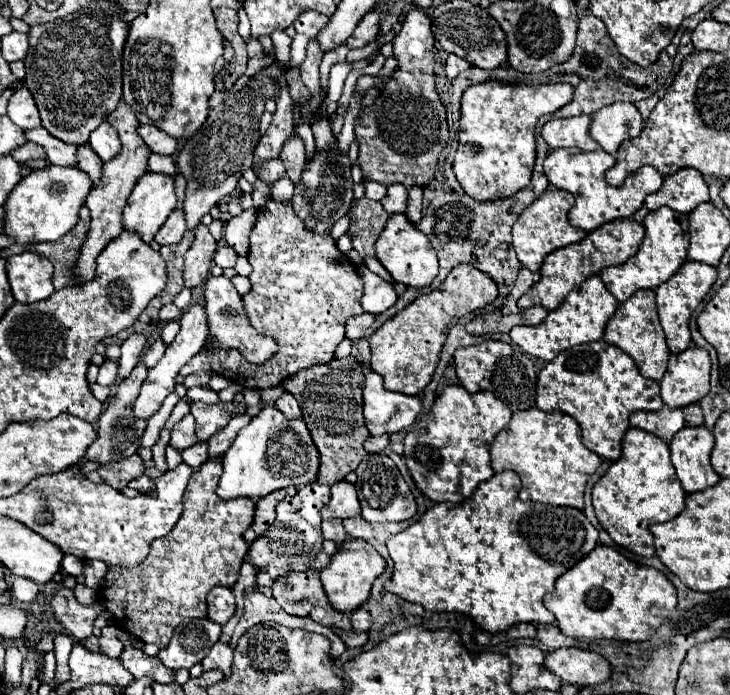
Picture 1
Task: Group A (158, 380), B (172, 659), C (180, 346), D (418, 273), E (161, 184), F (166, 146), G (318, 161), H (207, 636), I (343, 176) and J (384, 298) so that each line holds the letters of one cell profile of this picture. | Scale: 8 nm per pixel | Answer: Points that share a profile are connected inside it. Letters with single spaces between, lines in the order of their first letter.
A C
B H
D
E
F
G I
J

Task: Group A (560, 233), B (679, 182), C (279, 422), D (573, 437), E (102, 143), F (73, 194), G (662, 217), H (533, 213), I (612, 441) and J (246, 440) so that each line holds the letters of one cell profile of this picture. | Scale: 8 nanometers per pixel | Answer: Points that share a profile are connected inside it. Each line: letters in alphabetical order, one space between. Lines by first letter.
A H
B
C J
D
E
F
G
I

